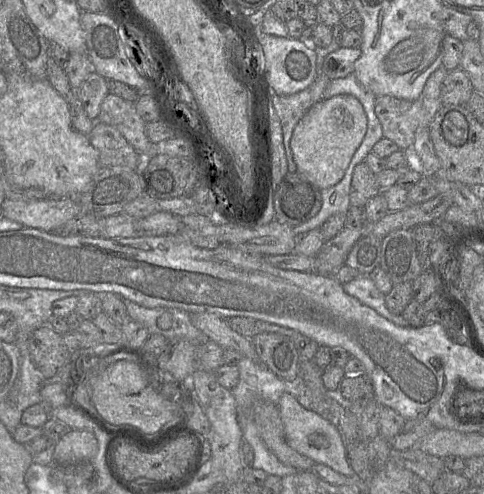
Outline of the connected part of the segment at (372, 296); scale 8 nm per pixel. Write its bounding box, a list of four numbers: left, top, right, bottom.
[342,275,411,327]

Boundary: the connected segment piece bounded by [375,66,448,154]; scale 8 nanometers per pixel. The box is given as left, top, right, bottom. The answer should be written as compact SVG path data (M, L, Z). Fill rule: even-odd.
M440 66L427 79L420 96L413 101L393 96L377 96L375 99L375 113L381 123L383 137L392 140L405 151L410 151L415 141L415 134L419 127L428 127L441 105L441 86L448 71Z

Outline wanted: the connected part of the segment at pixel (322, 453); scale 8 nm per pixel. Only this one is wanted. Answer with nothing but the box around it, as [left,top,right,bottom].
[278,393,354,476]

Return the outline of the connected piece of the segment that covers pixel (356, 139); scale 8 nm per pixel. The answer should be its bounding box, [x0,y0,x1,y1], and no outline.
[290,94,367,190]

